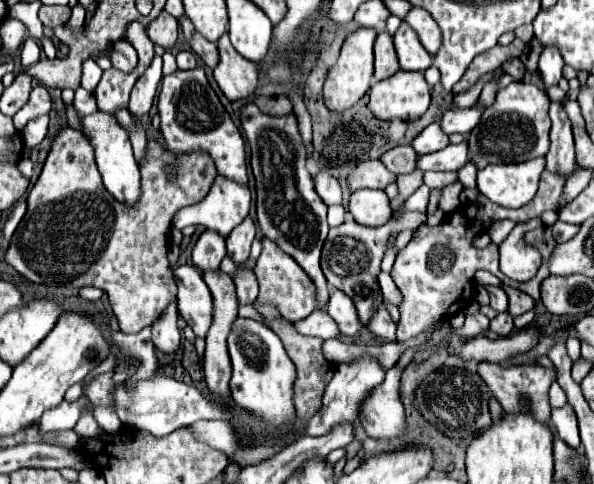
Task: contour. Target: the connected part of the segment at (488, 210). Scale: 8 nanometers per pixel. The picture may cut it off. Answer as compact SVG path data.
M545 170L541 174L539 188L531 204L519 208L519 210L507 210L503 206L495 206L487 202L487 198L479 198L471 206L461 206L461 210L455 210L449 216L449 222L441 222L437 226L419 226L411 238L411 242L397 254L397 260L391 270L391 278L395 286L399 288L403 300L399 304L399 322L397 323L397 340L405 342L425 328L429 328L433 322L441 318L449 318L455 312L463 310L471 300L473 300L473 274L481 268L493 272L503 284L517 288L529 294L535 301L540 299L541 282L549 276L549 258L557 246L553 240L551 226L542 227L525 234L525 242L537 248L542 256L542 263L537 274L527 282L517 282L509 279L499 270L499 248L495 244L489 244L485 250L477 250L471 240L479 232L487 230L493 222L493 218L503 220L515 220L515 223L526 222L541 216L545 210L557 210L557 200L561 200L563 186L565 186L565 176L553 174Z

